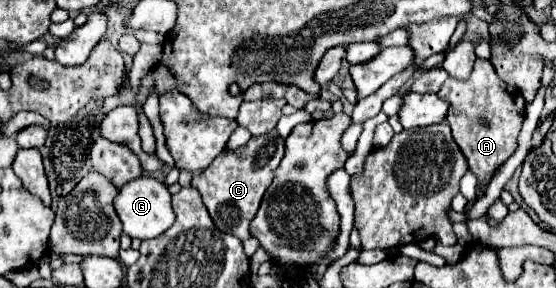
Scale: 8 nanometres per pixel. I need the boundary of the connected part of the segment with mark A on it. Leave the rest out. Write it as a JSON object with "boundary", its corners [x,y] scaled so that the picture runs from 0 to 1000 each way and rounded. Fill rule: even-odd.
{"boundary":[[[869,201],[854,208],[851,250],[840,278],[808,271],[786,326],[793,347],[808,354],[804,424],[815,451],[818,493],[844,563],[844,590],[858,611],[862,632],[876,632],[883,604],[930,521],[930,472],[937,458],[944,389],[941,333],[933,326],[933,313],[923,313],[905,278],[897,278],[887,222]],[[854,375],[865,375],[862,417],[854,417]],[[865,417],[876,417],[879,431],[872,438],[865,431]]]}

